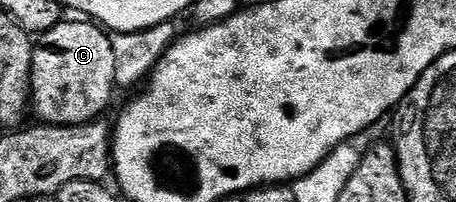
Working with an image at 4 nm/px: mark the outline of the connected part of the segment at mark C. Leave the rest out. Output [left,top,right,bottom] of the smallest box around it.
[30,20,117,126]

